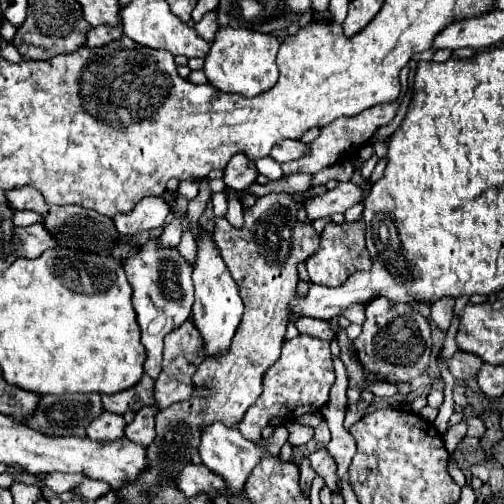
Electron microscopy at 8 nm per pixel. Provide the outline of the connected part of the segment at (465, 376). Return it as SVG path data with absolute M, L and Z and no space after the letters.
M456 352L452 358L446 360L446 366L456 380L470 380L476 378L478 370L482 368L482 360L468 352Z

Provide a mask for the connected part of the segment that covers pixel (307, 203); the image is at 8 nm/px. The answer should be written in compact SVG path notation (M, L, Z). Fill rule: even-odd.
M340 182L334 190L324 192L320 196L312 196L304 200L304 210L310 220L326 218L336 212L344 214L350 206L358 204L362 196L362 190L352 182Z

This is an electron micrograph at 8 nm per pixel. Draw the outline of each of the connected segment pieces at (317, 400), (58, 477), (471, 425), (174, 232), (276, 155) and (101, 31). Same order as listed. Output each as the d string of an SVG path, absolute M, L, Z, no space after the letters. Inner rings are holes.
M298 334L294 340L284 340L280 358L264 372L262 394L246 410L238 430L246 440L258 442L262 428L272 416L302 416L318 412L328 402L328 392L334 384L334 364L330 356L330 340Z
M48 474L44 478L44 488L58 492L68 492L72 490L76 484L80 484L84 480L84 476L76 476L76 474Z
M470 416L466 422L468 422L468 436L476 436L476 438L482 438L484 436L486 428L484 428L484 422L480 418Z
M174 218L168 226L164 226L158 244L160 246L178 246L180 244L180 236L182 236L182 228L180 228L180 218Z
M284 140L270 150L270 158L274 158L276 162L282 164L282 162L290 162L290 160L304 156L306 154L304 150L306 150L306 144L302 144L298 140Z
M96 26L96 28L90 28L88 34L86 34L86 42L84 46L88 48L100 48L112 40L118 40L122 38L122 26Z

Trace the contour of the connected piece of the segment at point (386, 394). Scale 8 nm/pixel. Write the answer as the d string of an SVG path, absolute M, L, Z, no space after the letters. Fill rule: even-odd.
M372 382L372 384L366 384L366 390L370 390L378 398L390 398L390 396L398 394L398 386L392 386L388 382L382 382L382 384Z

